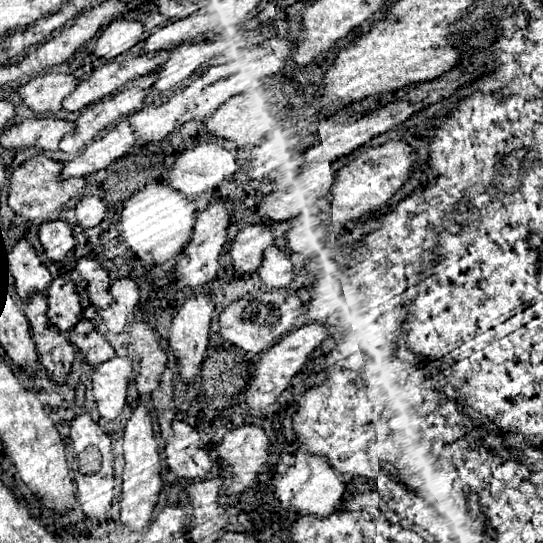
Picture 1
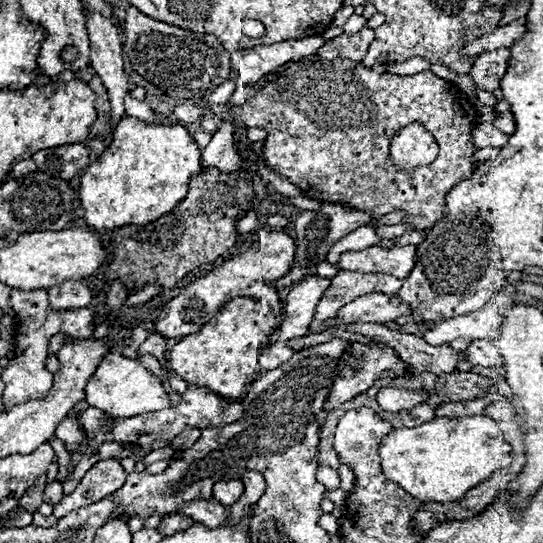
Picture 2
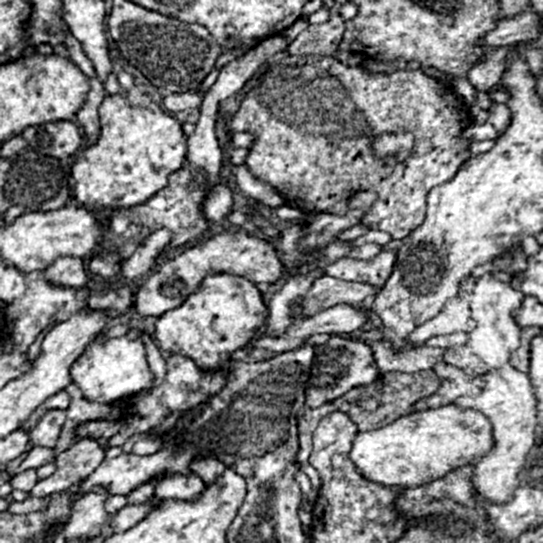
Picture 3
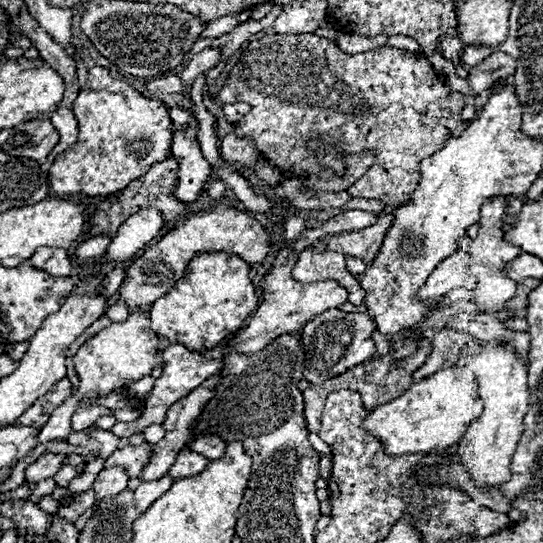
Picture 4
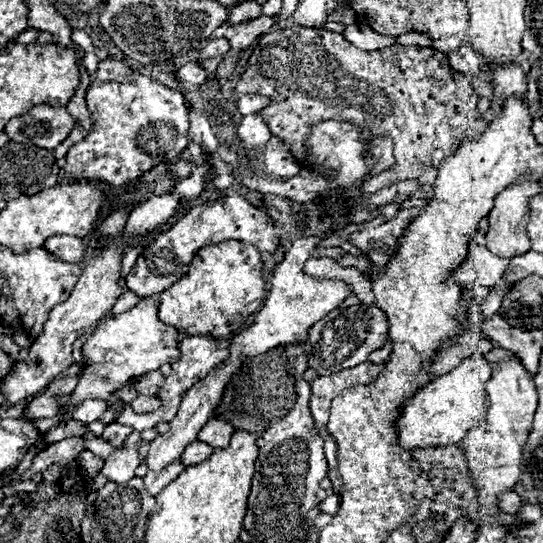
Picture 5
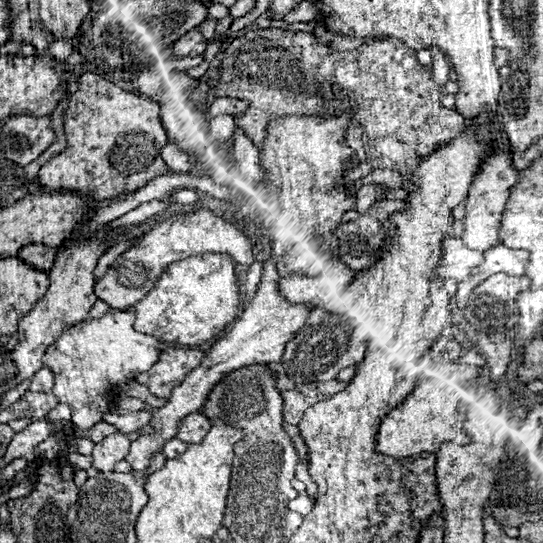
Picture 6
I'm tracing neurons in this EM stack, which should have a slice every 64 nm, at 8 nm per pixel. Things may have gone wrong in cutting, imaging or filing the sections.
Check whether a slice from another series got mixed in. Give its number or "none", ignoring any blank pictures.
1

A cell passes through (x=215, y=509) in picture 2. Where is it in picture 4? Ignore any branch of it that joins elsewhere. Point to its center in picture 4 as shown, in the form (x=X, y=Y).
(x=188, y=463)

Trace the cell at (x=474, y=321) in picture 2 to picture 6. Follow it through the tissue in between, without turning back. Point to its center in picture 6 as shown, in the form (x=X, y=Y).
(x=457, y=262)

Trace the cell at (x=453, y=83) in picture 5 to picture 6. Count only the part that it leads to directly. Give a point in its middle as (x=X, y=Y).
(x=281, y=74)

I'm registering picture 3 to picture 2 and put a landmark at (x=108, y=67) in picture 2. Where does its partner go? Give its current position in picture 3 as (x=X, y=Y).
(x=91, y=47)

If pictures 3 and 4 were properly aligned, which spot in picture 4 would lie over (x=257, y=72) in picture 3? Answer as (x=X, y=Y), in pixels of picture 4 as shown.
(x=238, y=51)

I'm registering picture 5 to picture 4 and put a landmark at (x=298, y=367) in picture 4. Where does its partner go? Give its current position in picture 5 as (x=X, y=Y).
(x=307, y=360)

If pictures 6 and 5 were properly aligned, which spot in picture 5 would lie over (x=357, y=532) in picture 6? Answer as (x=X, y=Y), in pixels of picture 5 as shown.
(x=385, y=527)

